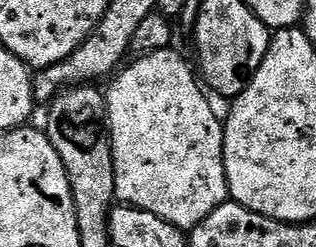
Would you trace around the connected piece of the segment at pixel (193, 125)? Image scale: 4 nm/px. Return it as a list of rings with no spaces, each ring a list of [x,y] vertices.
[[[155,49],[141,54],[138,57],[141,59],[134,60],[132,64],[129,62],[127,66],[111,80],[113,83],[109,85],[108,89],[106,88],[106,132],[111,142],[113,167],[114,173],[116,174],[115,198],[119,200],[121,204],[154,213],[162,221],[166,221],[170,225],[181,229],[191,229],[198,226],[206,217],[210,217],[210,213],[214,213],[214,209],[218,209],[222,204],[229,202],[230,199],[228,194],[228,182],[226,181],[226,165],[224,164],[224,125],[221,116],[216,116],[216,111],[212,108],[211,101],[207,99],[209,96],[206,94],[205,88],[198,82],[197,76],[194,74],[190,63],[190,68],[188,68],[187,61],[184,60],[178,52],[172,50],[173,49]]]

